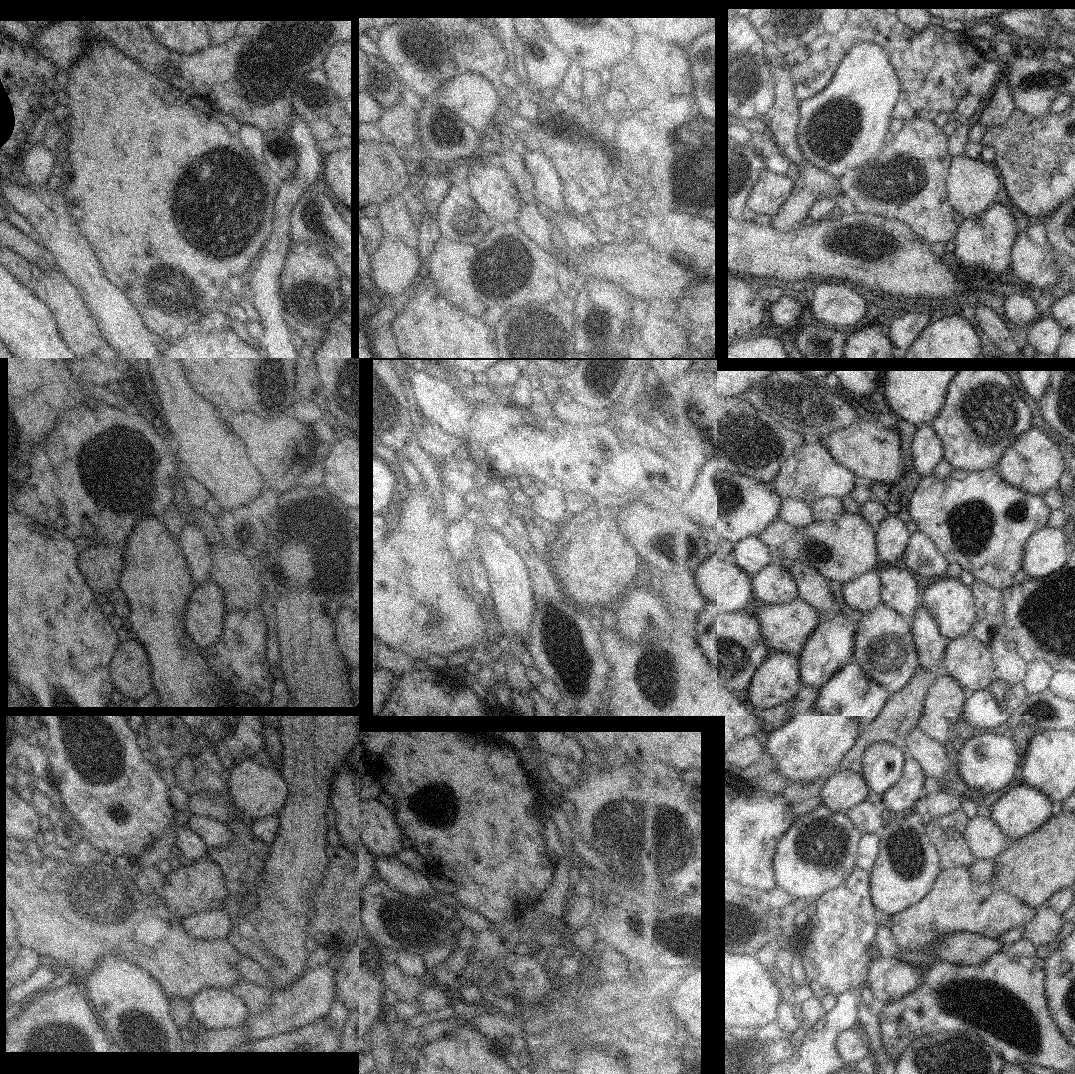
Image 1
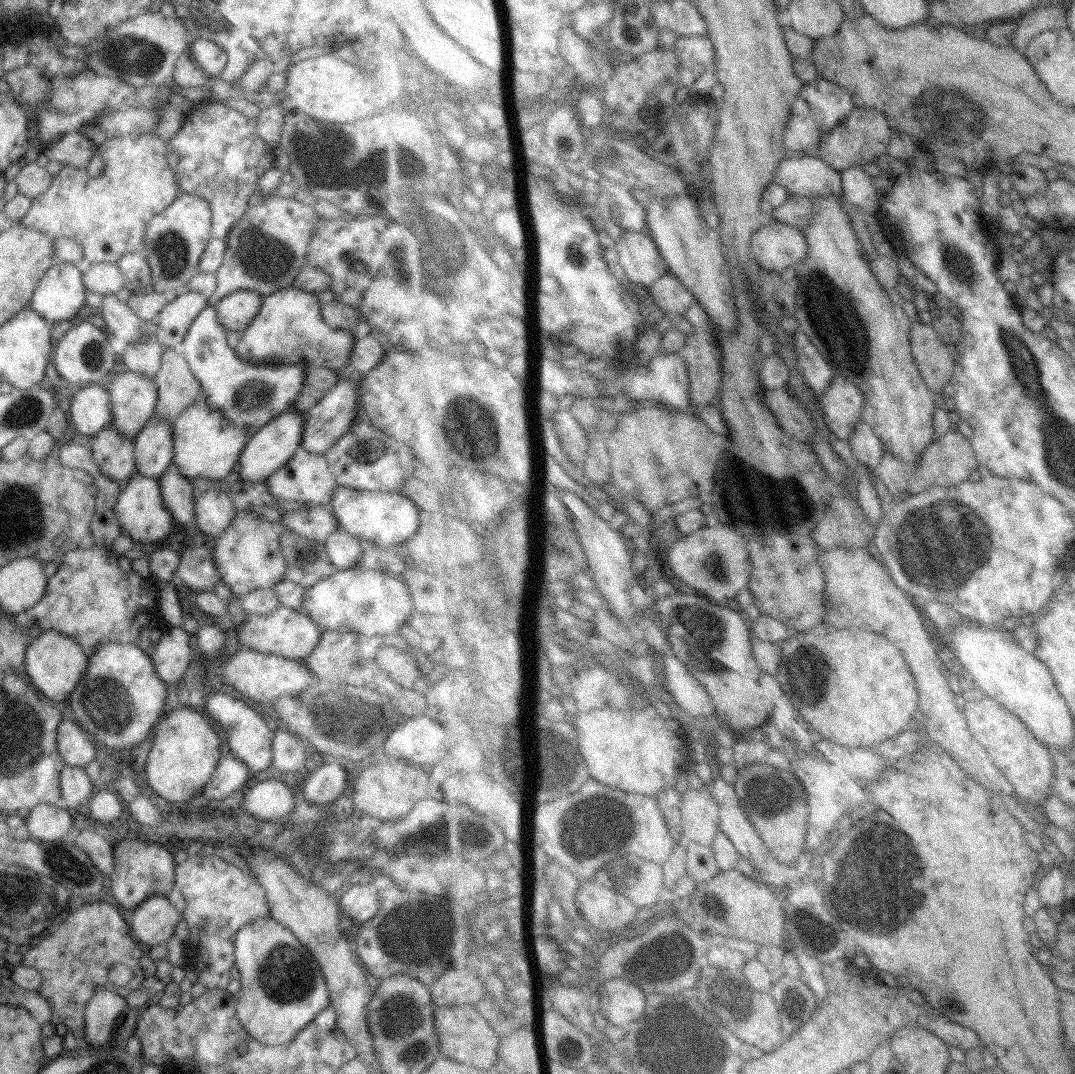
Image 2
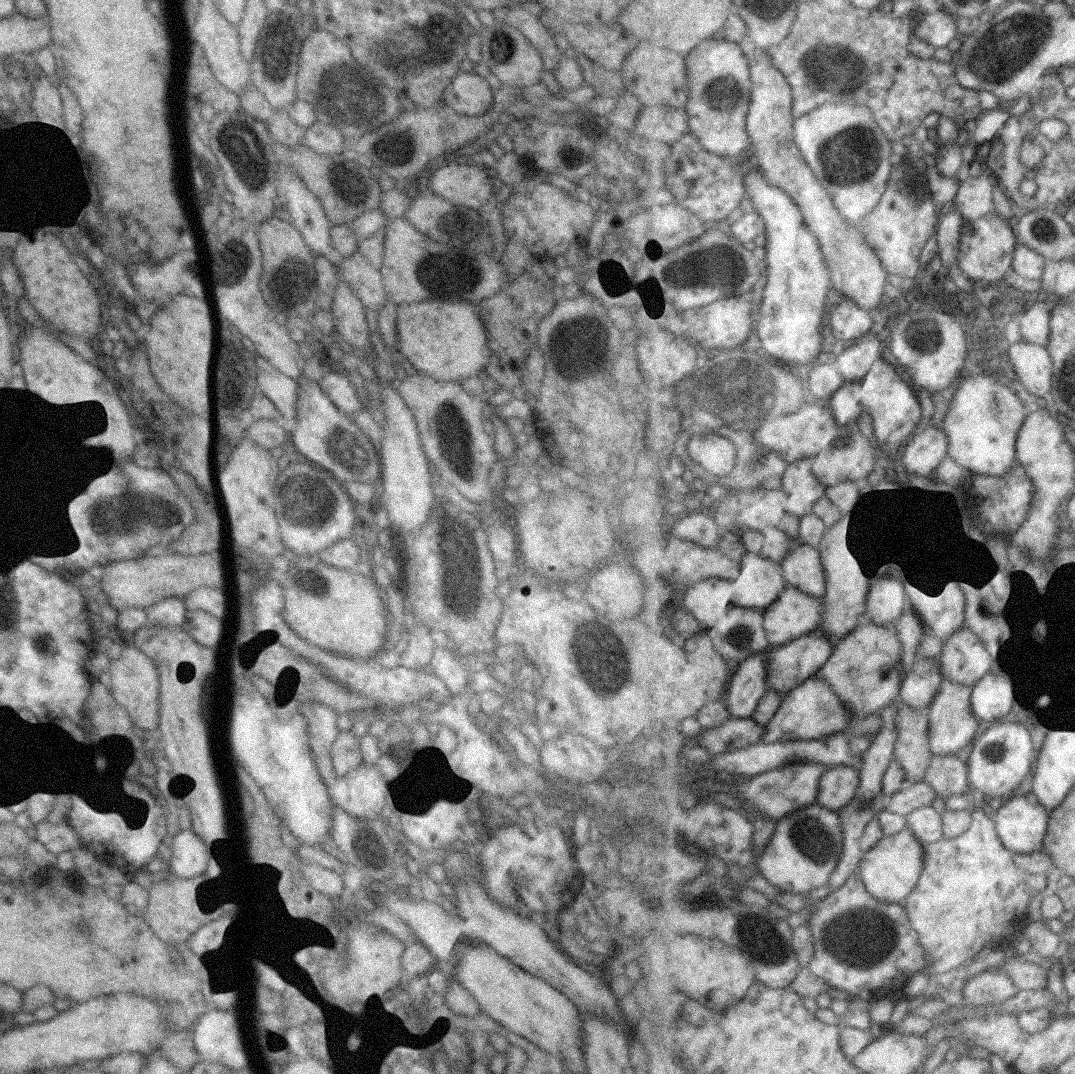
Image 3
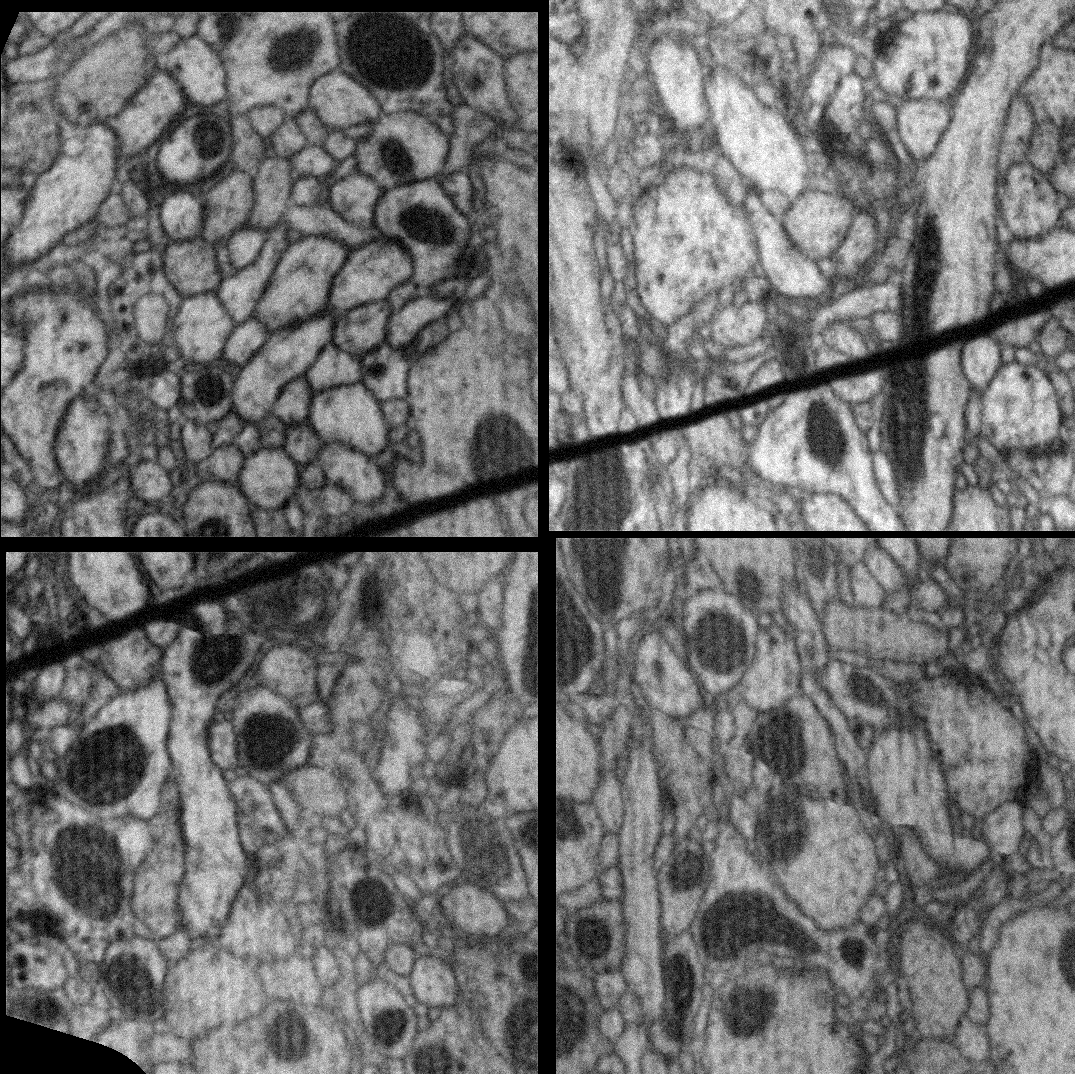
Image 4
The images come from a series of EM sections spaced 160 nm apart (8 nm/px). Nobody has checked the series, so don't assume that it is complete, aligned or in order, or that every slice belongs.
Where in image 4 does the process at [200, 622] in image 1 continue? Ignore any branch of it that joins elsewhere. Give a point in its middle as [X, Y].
[831, 517]

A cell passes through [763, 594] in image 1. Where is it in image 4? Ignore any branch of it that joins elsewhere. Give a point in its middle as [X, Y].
[290, 406]

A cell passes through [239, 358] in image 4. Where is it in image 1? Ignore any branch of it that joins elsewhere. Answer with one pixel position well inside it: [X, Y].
[864, 594]

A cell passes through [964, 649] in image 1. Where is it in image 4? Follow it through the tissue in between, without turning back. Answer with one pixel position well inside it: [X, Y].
[189, 265]

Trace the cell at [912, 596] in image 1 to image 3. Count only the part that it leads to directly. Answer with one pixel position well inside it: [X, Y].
[910, 628]

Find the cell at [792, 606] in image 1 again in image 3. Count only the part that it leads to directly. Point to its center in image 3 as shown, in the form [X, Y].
[795, 614]

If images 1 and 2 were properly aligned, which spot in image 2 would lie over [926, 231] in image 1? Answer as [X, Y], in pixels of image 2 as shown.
[201, 886]

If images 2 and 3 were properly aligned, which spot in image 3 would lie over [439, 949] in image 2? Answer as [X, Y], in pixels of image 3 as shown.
[674, 157]

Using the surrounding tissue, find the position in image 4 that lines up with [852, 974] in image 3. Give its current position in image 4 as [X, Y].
[404, 19]

